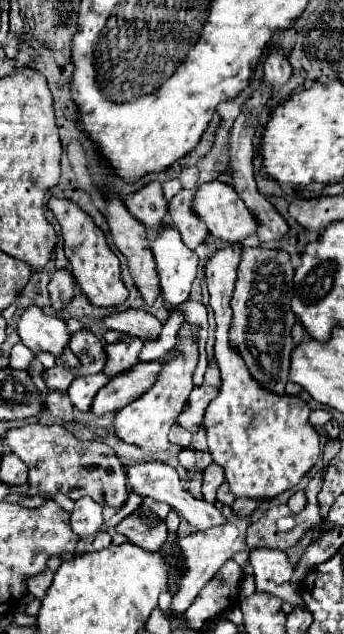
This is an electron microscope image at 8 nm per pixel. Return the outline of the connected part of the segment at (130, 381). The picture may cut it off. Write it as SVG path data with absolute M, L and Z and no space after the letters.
M164 358L148 364L136 364L126 374L114 376L100 392L94 396L92 402L92 414L104 416L108 412L118 412L122 406L126 406L132 398L140 396L150 384L154 384L160 364Z

